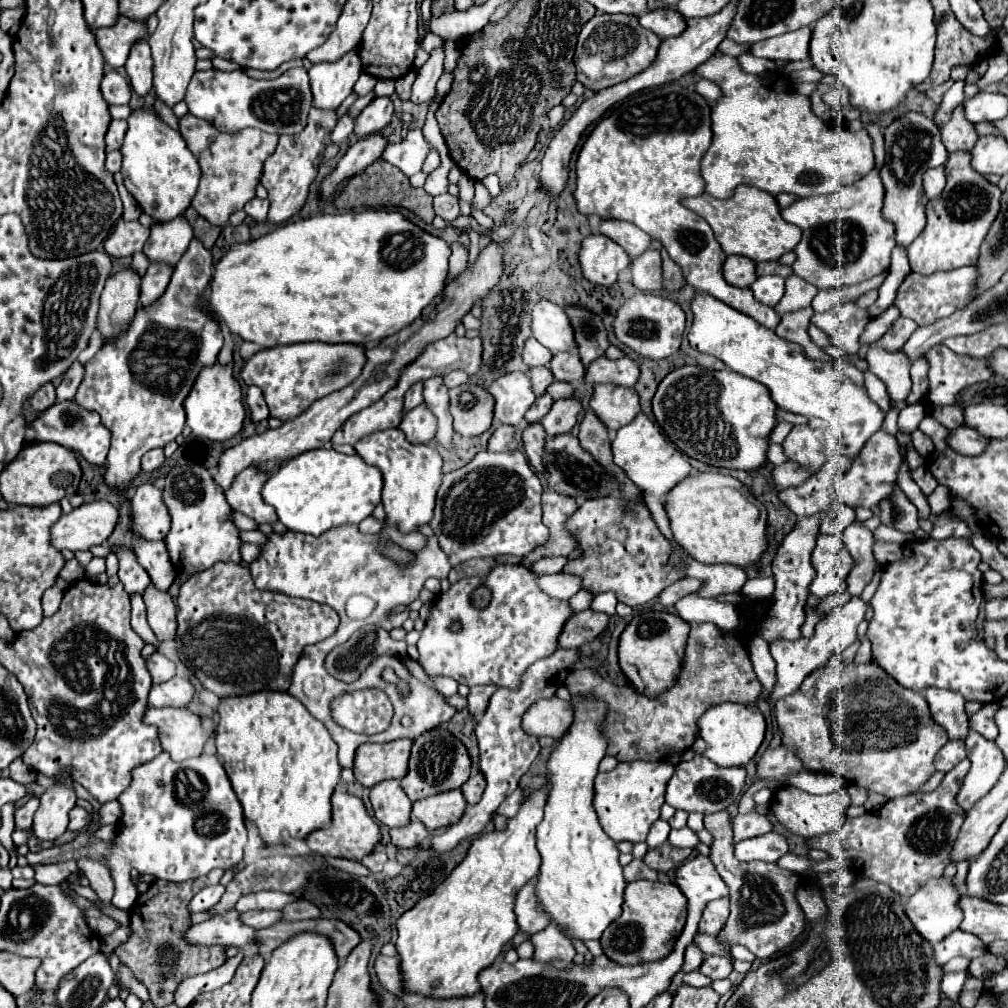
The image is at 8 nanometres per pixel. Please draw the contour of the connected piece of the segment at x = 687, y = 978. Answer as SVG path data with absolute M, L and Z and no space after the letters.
M698 971L686 973L686 975L684 975L684 973L678 973L678 975L672 979L672 985L670 985L668 991L674 993L680 983L688 983L688 985L692 985L692 987L708 987L712 981L710 981L710 977L706 977L706 975L698 973Z

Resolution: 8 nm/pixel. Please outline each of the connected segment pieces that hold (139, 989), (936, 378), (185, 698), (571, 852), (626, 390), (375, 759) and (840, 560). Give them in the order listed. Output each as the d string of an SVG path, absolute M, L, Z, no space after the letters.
M120 963L120 969L118 969L116 975L118 975L118 983L120 983L122 989L126 989L132 995L136 995L142 1003L148 1003L148 989L126 969L126 965Z
M936 345L926 353L928 361L928 395L926 401L934 405L952 405L956 395L974 383L990 379L990 369L982 365L982 359L956 355L946 345Z
M174 677L166 683L152 685L148 703L154 707L188 707L194 699L194 693L196 689L190 681Z
M572 697L572 703L576 707L574 723L548 759L548 783L552 789L544 807L544 819L536 829L542 865L534 895L552 925L568 939L586 943L590 939L598 941L608 925L620 917L626 881L622 877L622 865L618 863L618 847L602 833L592 807L594 777L598 763L606 755L606 741L598 731L598 723L606 711L602 701Z
M604 383L594 385L590 407L610 431L616 431L636 417L636 413L640 411L640 397L630 387L616 387Z
M398 739L392 743L364 743L356 749L354 777L364 787L374 787L384 779L402 779L408 771L408 753L412 741Z
M818 535L810 561L816 569L816 577L810 583L814 597L824 599L830 593L846 591L846 579L854 563L838 535Z

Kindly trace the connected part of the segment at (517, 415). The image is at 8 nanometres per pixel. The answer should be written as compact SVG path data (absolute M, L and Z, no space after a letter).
M506 373L498 377L488 389L496 401L496 423L520 425L524 413L534 405L536 395L530 389L530 377L526 373Z

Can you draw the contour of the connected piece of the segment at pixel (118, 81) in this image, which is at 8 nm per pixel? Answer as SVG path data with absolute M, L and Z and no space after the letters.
M110 71L104 75L100 91L110 105L128 105L130 95L132 95L128 79L124 75L120 75L118 71Z

